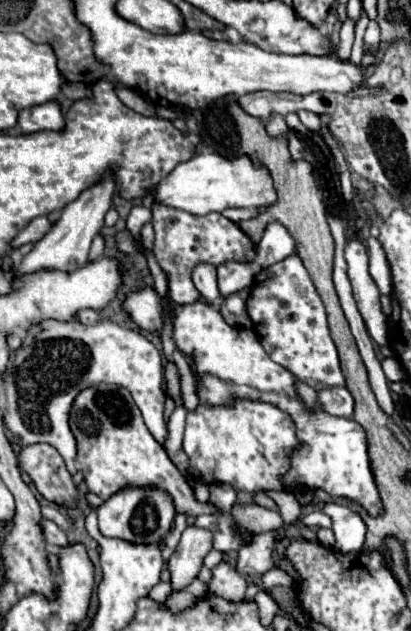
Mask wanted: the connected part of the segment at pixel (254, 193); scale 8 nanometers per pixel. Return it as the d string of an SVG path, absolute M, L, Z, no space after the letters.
M198 154L188 162L178 164L156 188L154 198L160 204L186 210L190 214L222 212L226 208L266 208L276 204L276 190L272 176L264 164L254 164L250 156L220 156Z

